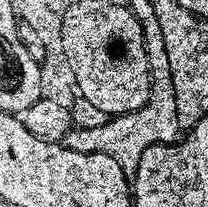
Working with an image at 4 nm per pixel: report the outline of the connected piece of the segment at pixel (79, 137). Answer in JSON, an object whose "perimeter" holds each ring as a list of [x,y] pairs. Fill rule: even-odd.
{"perimeter":[[[142,33],[146,48],[146,68],[154,65],[154,70],[148,73],[148,88],[146,102],[138,109],[119,116],[109,125],[103,123],[93,129],[75,128],[68,139],[61,143],[62,149],[68,155],[81,157],[107,157],[122,173],[123,178],[133,178],[135,171],[140,167],[140,159],[153,149],[165,149],[173,146],[174,133],[179,132],[176,119],[176,104],[173,102],[172,77],[166,77],[166,63],[168,61],[167,48],[161,33]]]}

